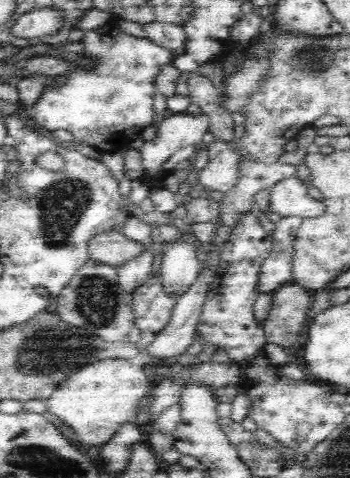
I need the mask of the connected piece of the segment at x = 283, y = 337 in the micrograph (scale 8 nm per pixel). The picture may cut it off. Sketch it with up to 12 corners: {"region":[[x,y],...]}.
{"region":[[294,283],[272,292],[266,343],[302,347],[313,298]]}

